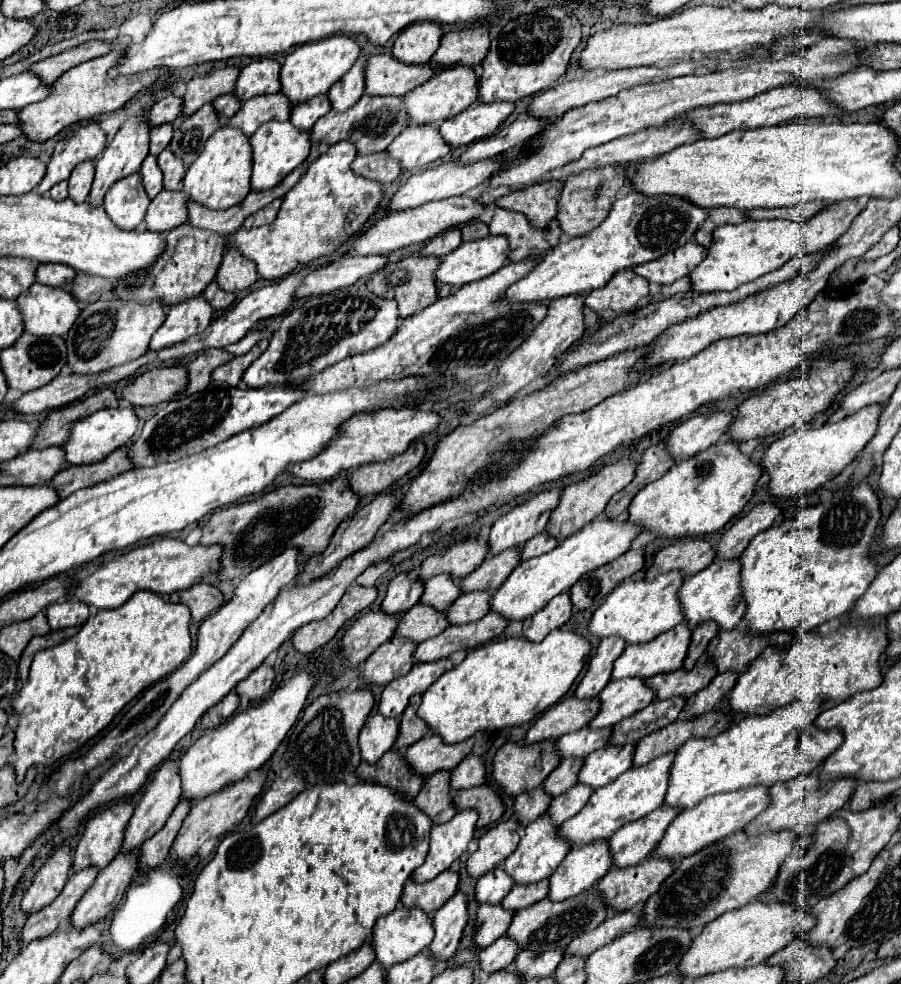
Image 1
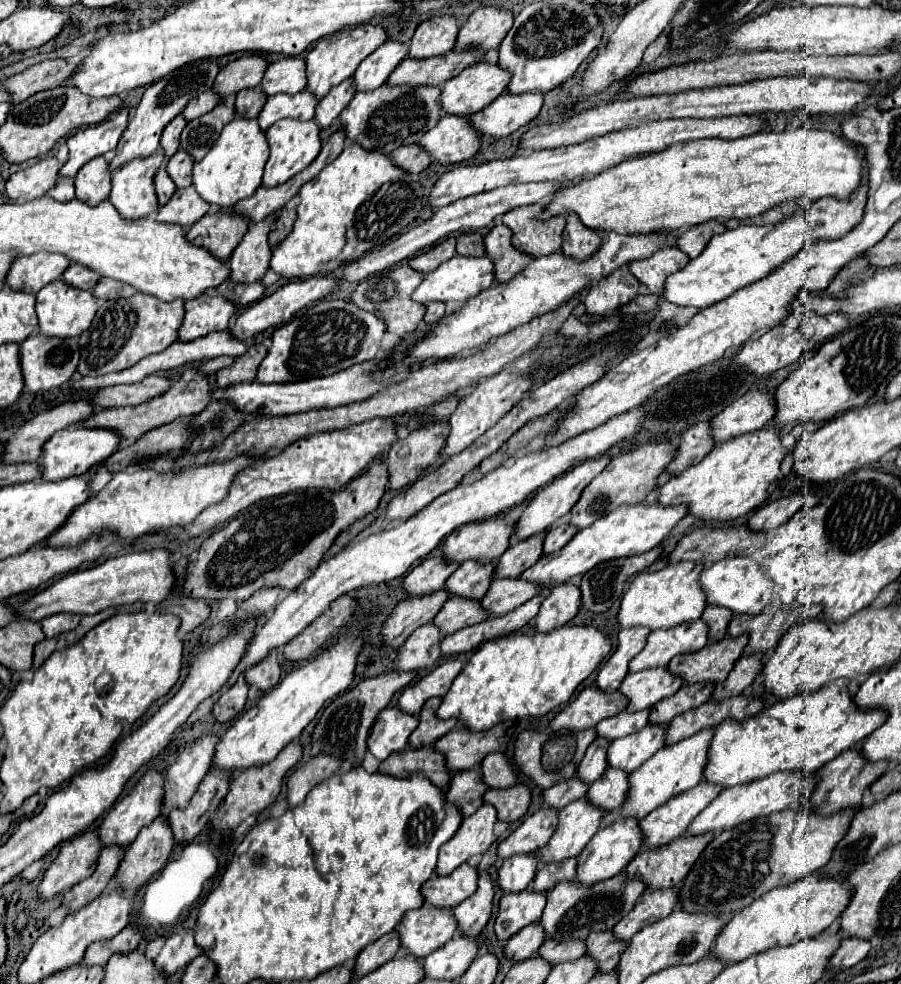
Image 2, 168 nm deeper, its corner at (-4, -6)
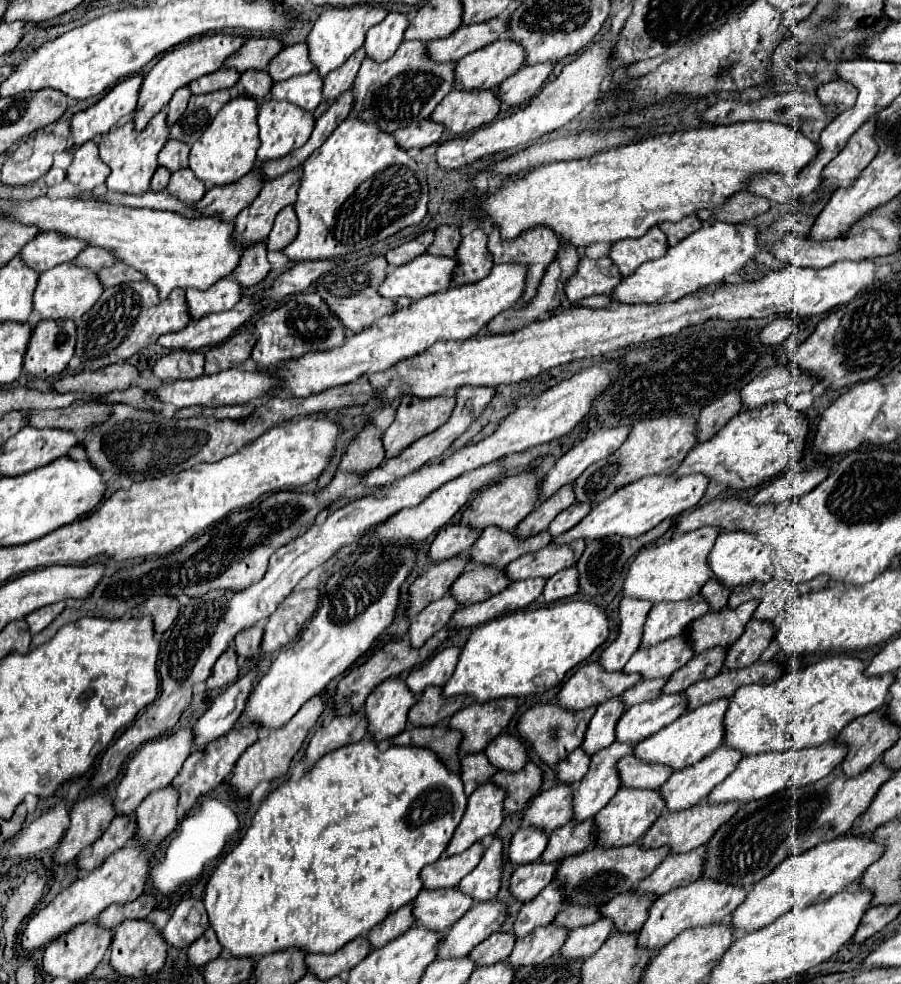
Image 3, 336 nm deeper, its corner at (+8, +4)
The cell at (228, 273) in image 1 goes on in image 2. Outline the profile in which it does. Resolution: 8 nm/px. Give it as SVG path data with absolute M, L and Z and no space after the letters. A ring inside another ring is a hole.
M272 215L260 223L248 227L240 245L230 255L230 281L234 283L254 283L260 281L268 271L270 261L270 245L268 231L272 227Z

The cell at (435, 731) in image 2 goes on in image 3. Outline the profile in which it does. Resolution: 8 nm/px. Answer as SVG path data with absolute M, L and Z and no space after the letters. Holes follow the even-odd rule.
M428 687L420 701L410 709L408 721L414 727L426 727L426 725L440 725L448 717L452 717L456 711L460 711L466 705L464 695L458 695L454 699L446 699L442 695L442 687Z

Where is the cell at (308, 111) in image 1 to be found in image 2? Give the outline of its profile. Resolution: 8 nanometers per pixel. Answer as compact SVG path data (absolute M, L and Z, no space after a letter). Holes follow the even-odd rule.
M346 79L344 83L336 85L324 99L320 99L314 115L314 121L318 123L318 127L320 129L330 127L332 121L340 115L340 111L348 105L352 97L354 97L354 85L352 85L352 79Z

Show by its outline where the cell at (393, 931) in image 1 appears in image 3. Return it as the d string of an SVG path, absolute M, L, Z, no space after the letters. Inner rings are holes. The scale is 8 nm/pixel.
M452 887L420 891L414 903L416 923L444 933L474 905L474 899L468 897L468 893L462 893L458 887Z

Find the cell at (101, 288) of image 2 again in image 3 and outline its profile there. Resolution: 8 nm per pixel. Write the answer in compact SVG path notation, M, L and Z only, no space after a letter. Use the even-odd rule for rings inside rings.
M116 263L116 265L108 267L108 269L102 269L98 275L100 275L100 281L104 283L104 287L112 287L112 285L118 285L118 283L124 283L124 281L138 279L140 273L136 273L136 269L132 269L128 265Z

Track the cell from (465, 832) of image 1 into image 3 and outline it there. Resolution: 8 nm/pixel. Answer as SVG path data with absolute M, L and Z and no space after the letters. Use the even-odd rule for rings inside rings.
M492 781L480 785L470 795L462 823L458 825L442 857L462 853L482 837L494 835L504 821L504 799L506 799L506 789L494 785Z

